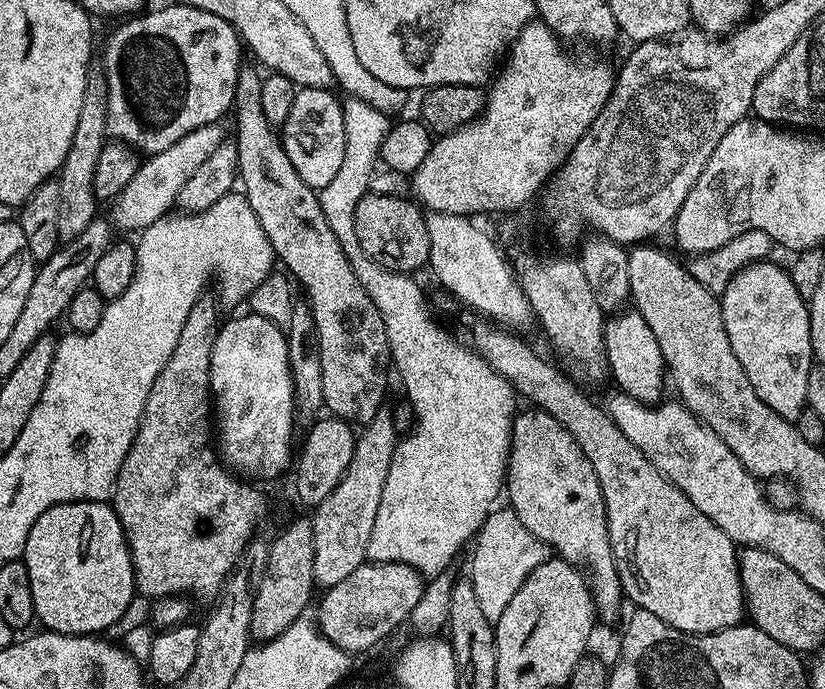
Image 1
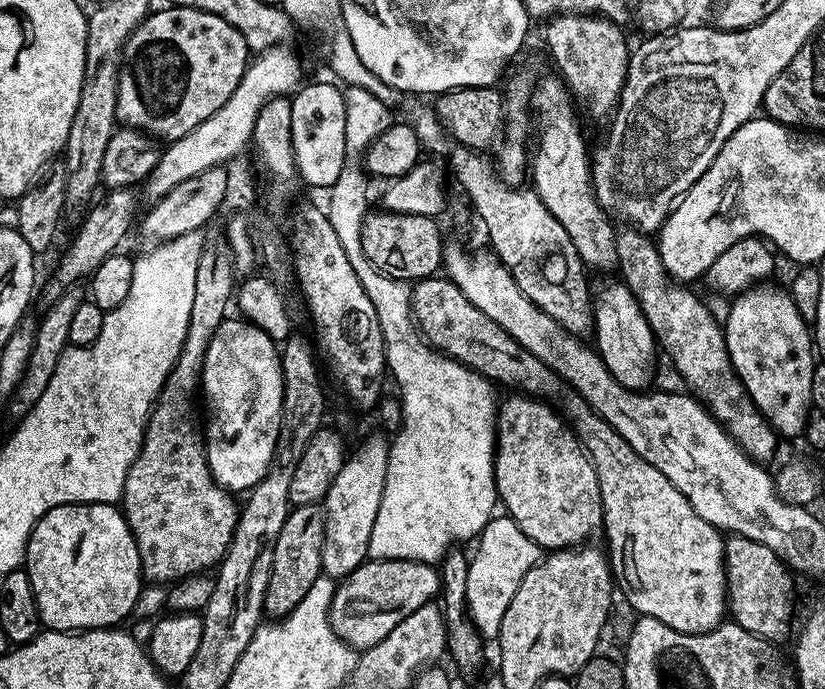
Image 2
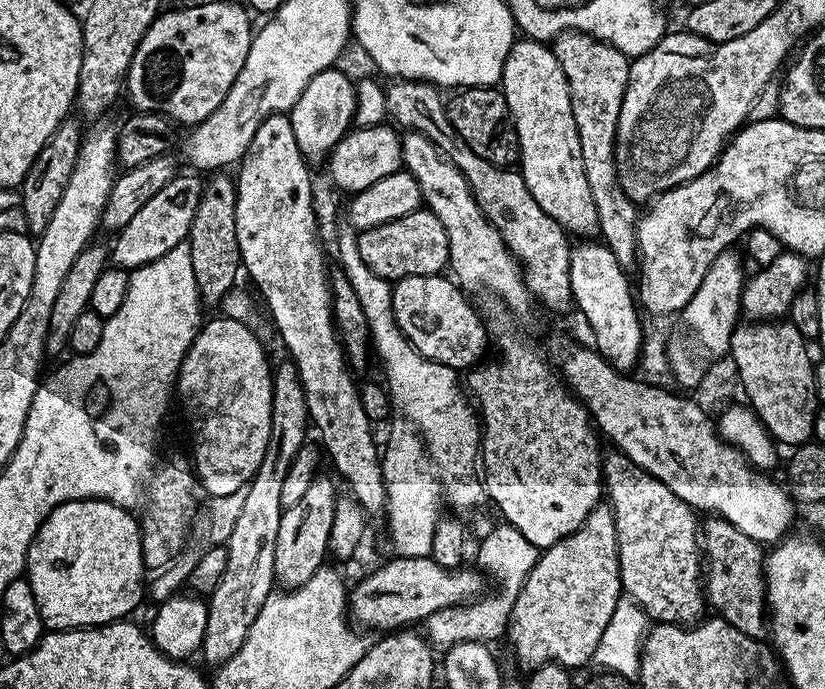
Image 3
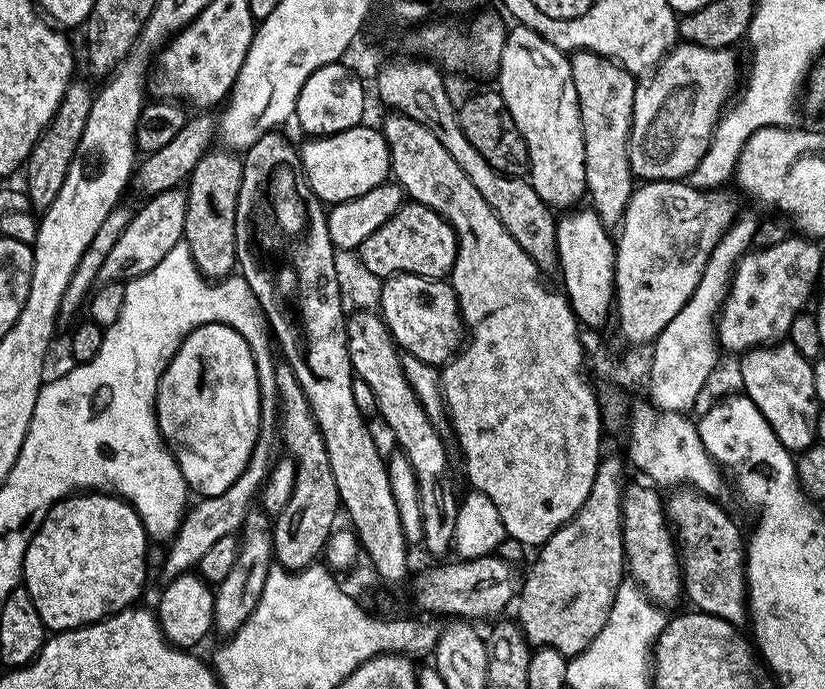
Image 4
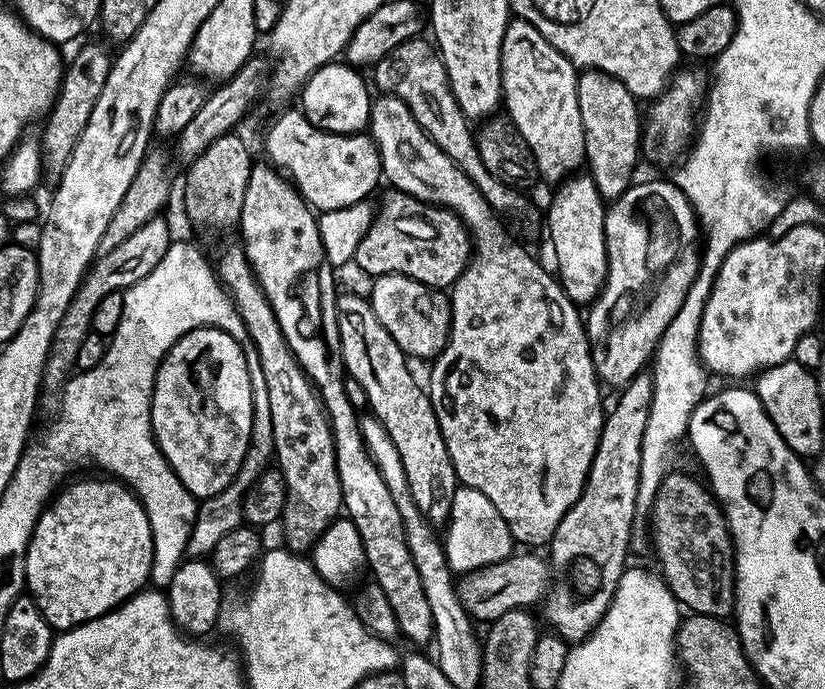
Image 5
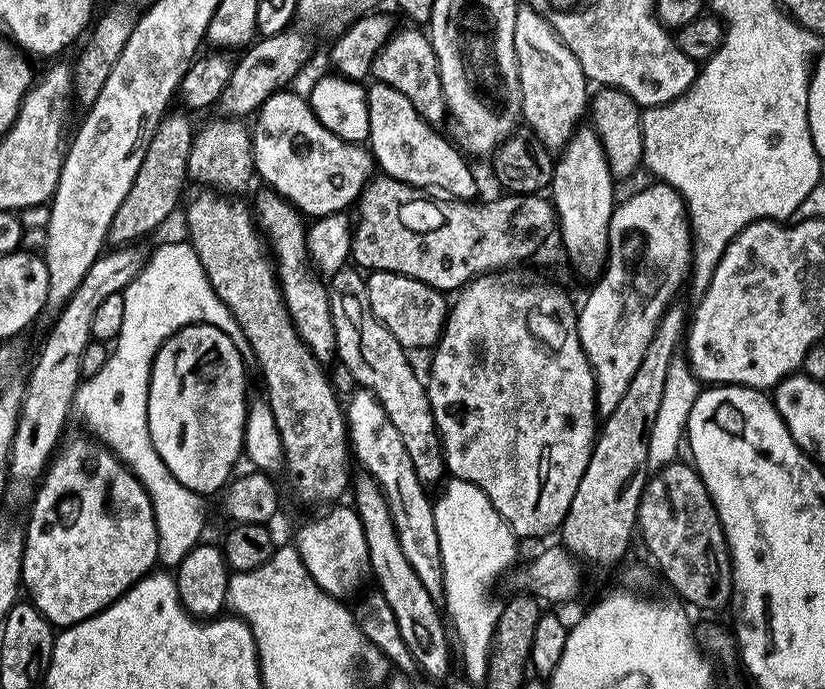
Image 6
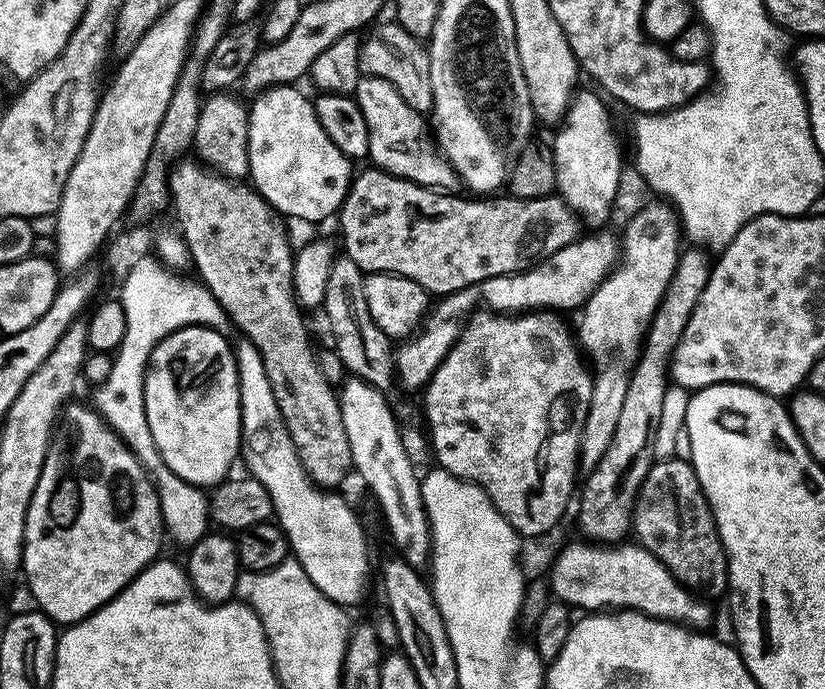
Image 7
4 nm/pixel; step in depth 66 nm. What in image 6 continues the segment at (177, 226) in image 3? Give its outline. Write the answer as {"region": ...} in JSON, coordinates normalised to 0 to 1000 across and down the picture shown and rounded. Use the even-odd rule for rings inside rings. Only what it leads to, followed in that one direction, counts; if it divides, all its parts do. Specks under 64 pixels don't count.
{"region":[[[150,357],[144,363],[131,363],[121,370],[104,392],[104,403],[90,421],[90,427],[79,440],[78,446],[67,454],[68,466],[63,470],[63,478],[58,482],[58,489],[53,493],[53,501],[48,505],[48,512],[44,517],[44,530],[39,534],[34,552],[29,557],[29,581],[24,586],[24,607],[19,614],[19,628],[15,637],[15,660],[10,671],[10,701],[4,710],[5,720],[15,731],[24,731],[28,726],[35,727],[46,707],[46,698],[52,692],[70,646],[74,643],[73,631],[78,627],[78,614],[82,610],[82,598],[88,597],[92,583],[92,567],[97,563],[99,547],[99,508],[113,498],[109,467],[114,450],[119,450],[119,443],[124,440],[124,433],[133,433],[133,427],[139,424],[149,425],[155,411],[167,399],[170,390],[177,382],[176,367],[170,367],[165,357]]]}

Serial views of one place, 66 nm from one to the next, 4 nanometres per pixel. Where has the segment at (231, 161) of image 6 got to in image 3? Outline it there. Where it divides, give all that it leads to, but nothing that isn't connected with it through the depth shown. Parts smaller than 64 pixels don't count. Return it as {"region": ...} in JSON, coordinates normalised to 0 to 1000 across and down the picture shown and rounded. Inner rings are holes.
{"region":[[[262,253],[257,263],[251,263],[250,277],[242,290],[240,305],[235,311],[235,322],[228,335],[228,367],[230,369],[230,386],[233,388],[233,409],[235,424],[252,441],[265,443],[270,433],[281,419],[287,417],[286,399],[292,399],[291,364],[288,363],[288,345],[286,344],[286,264],[276,253]]]}

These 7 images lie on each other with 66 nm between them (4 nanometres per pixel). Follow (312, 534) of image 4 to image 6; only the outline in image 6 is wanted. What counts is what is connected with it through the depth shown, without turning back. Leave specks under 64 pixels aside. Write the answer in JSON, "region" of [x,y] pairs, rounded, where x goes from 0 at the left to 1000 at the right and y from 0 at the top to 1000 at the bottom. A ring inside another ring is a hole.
{"region":[[[261,276],[244,277],[244,284],[238,284],[228,296],[228,309],[224,311],[223,319],[228,324],[228,337],[233,341],[233,360],[238,364],[240,376],[240,386],[247,395],[247,402],[252,405],[253,419],[259,425],[261,434],[265,435],[268,441],[276,446],[276,453],[284,459],[288,467],[288,473],[293,476],[293,483],[297,485],[298,495],[303,496],[307,514],[309,517],[308,528],[315,533],[315,540],[320,544],[320,563],[322,579],[331,597],[332,612],[336,614],[337,630],[341,631],[342,653],[344,655],[344,675],[347,687],[354,695],[354,708],[359,713],[359,720],[368,731],[395,731],[393,734],[402,734],[412,724],[411,720],[417,713],[423,713],[424,697],[422,702],[422,662],[424,668],[424,640],[422,636],[422,612],[419,608],[418,594],[415,591],[415,581],[406,565],[402,563],[402,553],[396,538],[388,536],[392,534],[389,524],[383,521],[383,517],[373,504],[371,496],[366,496],[366,491],[361,485],[361,479],[356,473],[356,467],[349,454],[349,446],[344,437],[344,428],[339,425],[339,415],[335,398],[335,385],[331,373],[327,370],[327,361],[308,318],[307,309],[298,298],[291,292],[291,287],[278,287],[275,283],[268,282]]]}

